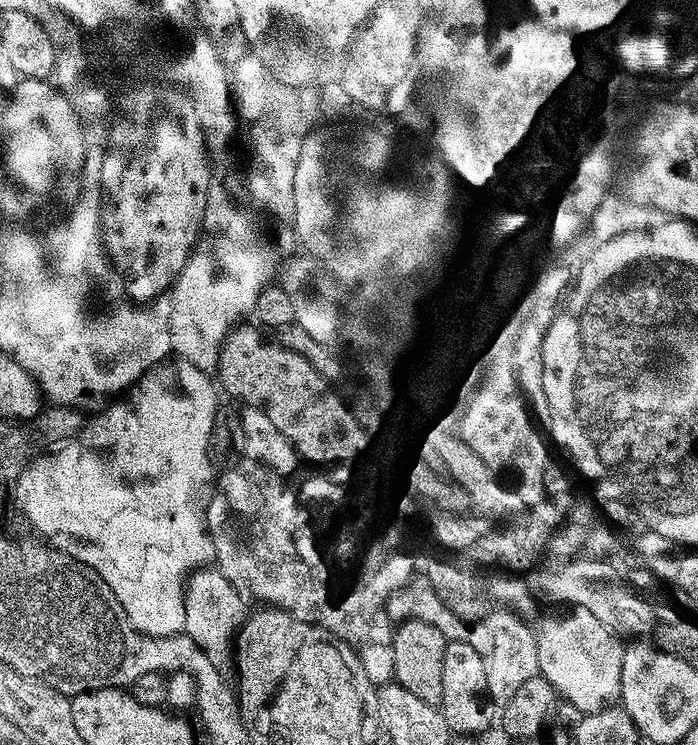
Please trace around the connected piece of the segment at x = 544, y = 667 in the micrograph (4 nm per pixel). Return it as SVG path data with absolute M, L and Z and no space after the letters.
M580 605L560 606L557 612L548 612L540 621L535 621L534 631L538 646L539 675L548 679L556 687L557 693L564 696L577 708L577 713L587 714L611 708L619 701L622 686L622 658L624 657L625 641L611 628L606 627L590 610Z

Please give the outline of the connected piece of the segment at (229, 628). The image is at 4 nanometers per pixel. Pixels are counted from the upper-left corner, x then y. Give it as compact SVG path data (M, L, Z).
M215 566L197 568L189 573L184 588L183 635L194 638L194 642L214 666L221 670L229 667L234 656L234 637L246 619L245 597L233 586L220 569Z

